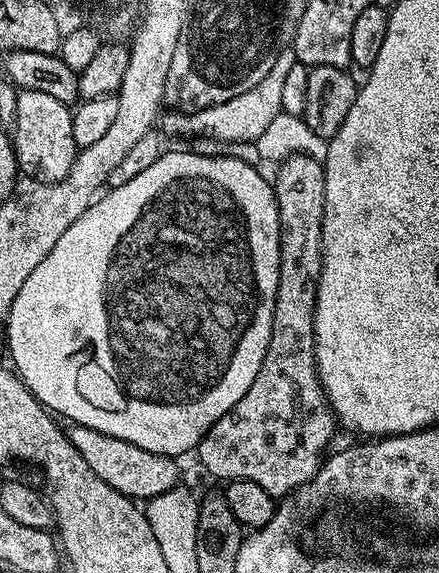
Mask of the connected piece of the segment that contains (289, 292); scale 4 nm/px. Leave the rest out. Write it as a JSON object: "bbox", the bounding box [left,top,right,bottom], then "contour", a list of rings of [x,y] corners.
{"bbox":[195,155,339,497],"contour":[[[292,155],[280,164],[276,169],[277,179],[272,180],[275,201],[279,209],[279,225],[281,226],[281,252],[279,253],[279,285],[277,286],[277,300],[275,301],[275,313],[271,317],[271,341],[267,345],[267,353],[263,357],[263,365],[259,365],[259,373],[255,373],[255,381],[251,381],[251,389],[239,397],[239,401],[211,429],[201,438],[201,442],[195,448],[195,456],[199,462],[205,466],[205,471],[209,475],[214,475],[217,479],[232,481],[242,479],[243,481],[255,481],[255,485],[260,485],[262,489],[267,489],[267,493],[274,497],[289,497],[304,485],[310,483],[315,477],[315,473],[320,469],[323,460],[326,458],[328,442],[331,440],[333,432],[339,424],[333,414],[333,408],[329,406],[329,399],[325,396],[325,391],[321,388],[321,378],[317,375],[317,335],[313,332],[313,322],[315,321],[315,301],[317,300],[317,290],[319,289],[319,277],[321,276],[321,234],[323,233],[323,213],[325,212],[325,169],[323,163],[317,159],[312,159],[309,155]]]}

